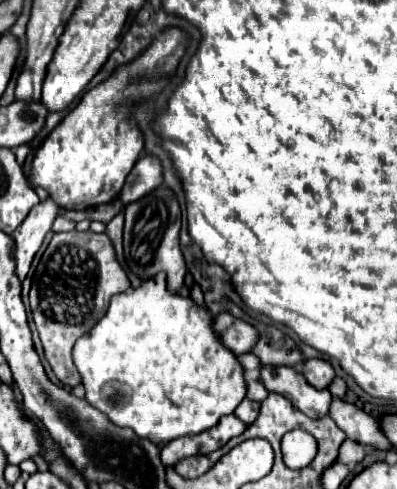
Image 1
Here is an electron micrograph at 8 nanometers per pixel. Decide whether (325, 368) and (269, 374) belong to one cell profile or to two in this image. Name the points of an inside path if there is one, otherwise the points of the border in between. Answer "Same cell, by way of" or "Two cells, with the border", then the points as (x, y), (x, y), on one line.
Two cells, with the border (296, 368), (297, 373), (301, 373), (301, 377), (304, 377), (305, 381), (308, 381), (309, 385), (315, 386), (319, 389), (328, 389)

